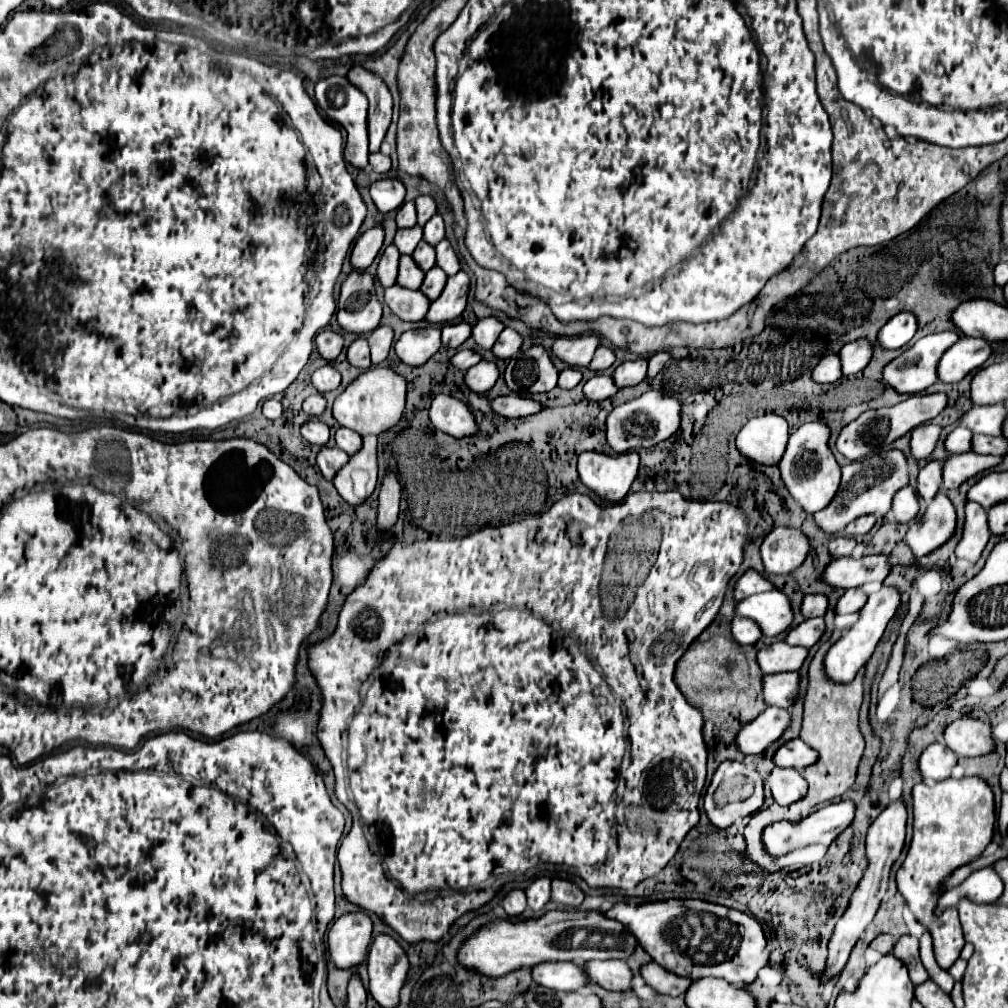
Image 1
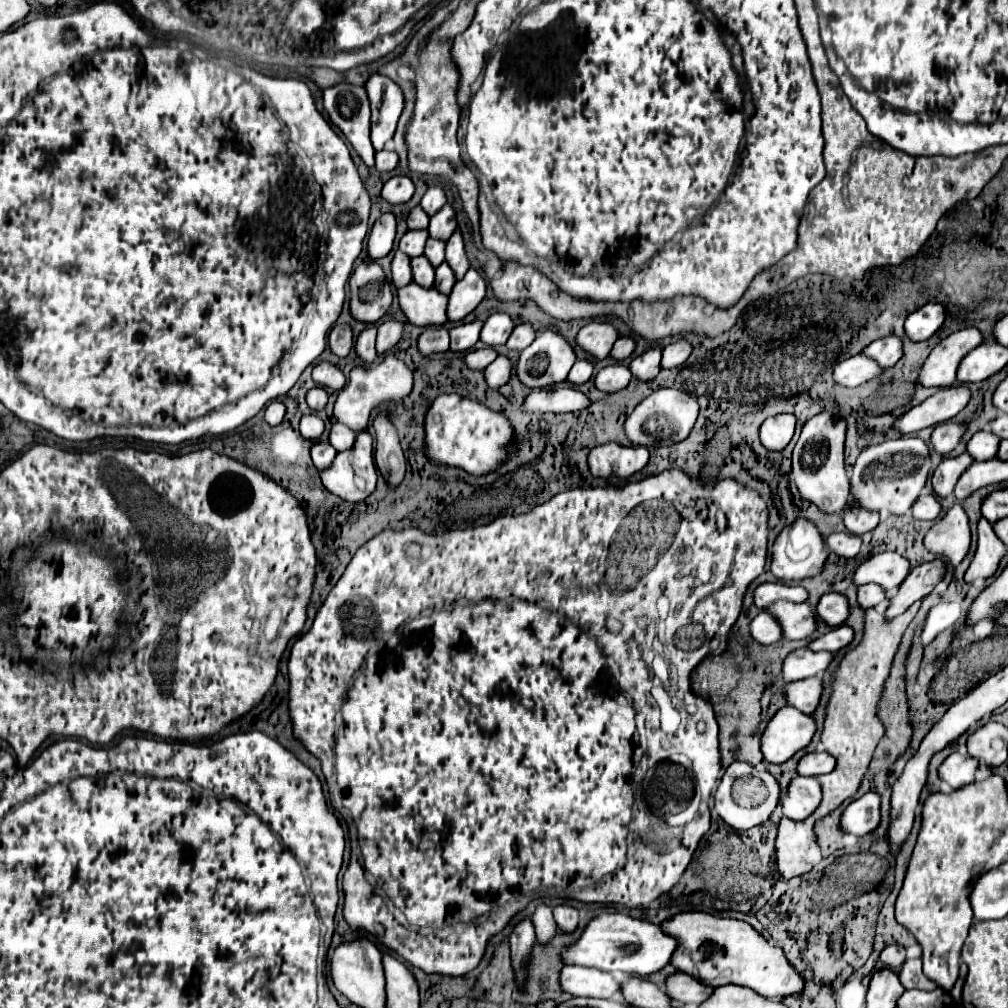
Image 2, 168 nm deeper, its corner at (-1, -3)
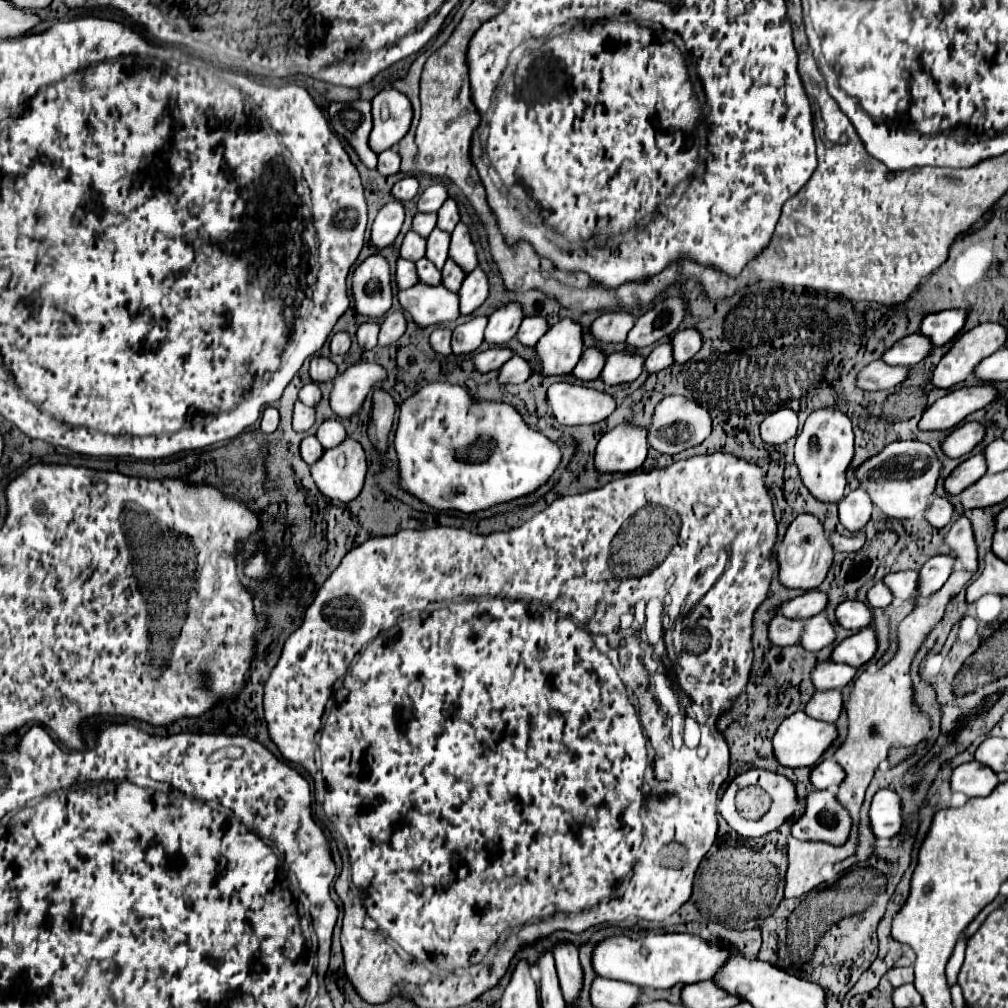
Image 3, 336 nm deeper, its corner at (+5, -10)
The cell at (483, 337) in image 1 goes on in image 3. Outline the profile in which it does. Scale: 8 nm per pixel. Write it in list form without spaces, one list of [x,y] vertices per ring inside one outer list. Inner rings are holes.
[[[510,303],[504,305],[500,309],[496,309],[490,317],[488,317],[488,327],[484,333],[484,341],[490,347],[502,347],[506,345],[518,331],[522,321],[522,309],[518,309],[518,305]]]

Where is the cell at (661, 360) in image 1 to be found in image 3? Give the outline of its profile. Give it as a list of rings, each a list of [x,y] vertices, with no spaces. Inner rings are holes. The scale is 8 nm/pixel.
[[[696,329],[678,331],[672,337],[672,357],[674,357],[674,365],[682,365],[682,363],[690,361],[698,353],[700,347],[702,347],[702,339],[700,339],[700,333]]]

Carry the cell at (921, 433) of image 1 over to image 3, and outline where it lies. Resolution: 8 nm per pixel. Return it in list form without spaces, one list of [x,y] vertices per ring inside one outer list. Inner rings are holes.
[[[962,423],[944,435],[944,439],[940,441],[940,449],[946,457],[958,459],[970,453],[982,441],[982,437],[984,427],[980,423]]]

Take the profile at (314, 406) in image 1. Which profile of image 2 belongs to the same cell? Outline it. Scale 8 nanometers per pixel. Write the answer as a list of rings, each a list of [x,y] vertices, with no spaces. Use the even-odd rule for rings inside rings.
[[[316,386],[316,388],[312,388],[312,390],[308,392],[306,400],[308,400],[308,406],[310,406],[312,410],[322,410],[322,408],[326,406],[326,402],[328,402],[328,392],[326,392],[326,388]]]

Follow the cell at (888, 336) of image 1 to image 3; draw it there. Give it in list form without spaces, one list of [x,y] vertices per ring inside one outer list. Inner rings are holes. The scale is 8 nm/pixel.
[[[950,309],[950,311],[930,313],[922,319],[918,333],[928,337],[932,345],[944,345],[962,329],[966,315],[968,315],[966,309]]]

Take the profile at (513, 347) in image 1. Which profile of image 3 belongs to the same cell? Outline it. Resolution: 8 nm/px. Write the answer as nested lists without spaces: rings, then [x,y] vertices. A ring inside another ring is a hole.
[[[526,317],[520,323],[516,339],[524,347],[534,347],[538,343],[538,339],[546,333],[546,329],[548,329],[548,325],[546,325],[546,321],[542,321],[542,317]]]

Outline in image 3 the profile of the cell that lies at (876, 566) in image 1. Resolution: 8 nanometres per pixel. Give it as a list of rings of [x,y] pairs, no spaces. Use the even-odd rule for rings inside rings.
[[[896,571],[882,577],[882,583],[892,591],[896,599],[910,599],[914,597],[914,589],[918,583],[916,571]]]

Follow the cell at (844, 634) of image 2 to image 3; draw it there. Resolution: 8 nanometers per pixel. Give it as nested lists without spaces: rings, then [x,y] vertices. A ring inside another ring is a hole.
[[[864,629],[864,631],[858,631],[858,633],[846,637],[844,641],[840,641],[832,649],[830,661],[860,667],[862,663],[870,661],[874,651],[876,651],[876,635],[872,629]]]

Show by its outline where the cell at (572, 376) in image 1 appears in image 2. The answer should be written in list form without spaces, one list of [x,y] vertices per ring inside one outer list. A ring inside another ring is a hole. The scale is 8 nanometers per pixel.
[[[578,360],[572,366],[572,370],[568,374],[568,380],[572,384],[584,384],[584,382],[588,382],[592,378],[592,374],[594,374],[594,364],[588,362],[588,360]]]

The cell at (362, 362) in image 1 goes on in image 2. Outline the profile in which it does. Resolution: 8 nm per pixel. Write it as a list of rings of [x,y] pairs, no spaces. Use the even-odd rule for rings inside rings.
[[[372,324],[372,326],[366,326],[366,328],[360,332],[358,340],[356,340],[356,352],[358,352],[358,356],[360,356],[364,362],[368,362],[368,364],[372,364],[372,362],[378,358],[374,344],[376,344],[376,326]]]

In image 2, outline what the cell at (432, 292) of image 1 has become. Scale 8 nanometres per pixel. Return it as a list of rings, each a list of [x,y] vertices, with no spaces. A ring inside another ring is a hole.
[[[442,262],[438,268],[436,268],[436,282],[434,286],[442,292],[442,294],[450,294],[452,286],[456,284],[456,276],[452,272],[452,268],[448,266],[448,262]]]

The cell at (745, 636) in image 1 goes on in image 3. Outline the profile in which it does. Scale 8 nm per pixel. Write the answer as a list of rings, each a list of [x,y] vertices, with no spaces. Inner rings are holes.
[[[782,615],[772,617],[768,623],[768,641],[772,645],[796,645],[802,633],[802,621],[786,619]]]

